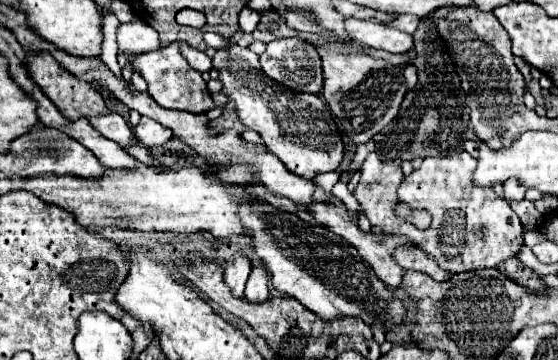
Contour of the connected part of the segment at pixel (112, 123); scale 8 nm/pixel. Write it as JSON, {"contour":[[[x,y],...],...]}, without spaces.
{"contour":[[[108,112],[108,114],[98,114],[98,116],[88,116],[88,122],[92,126],[96,126],[96,130],[108,138],[118,142],[120,146],[126,144],[136,144],[136,138],[132,138],[132,130],[128,128],[128,124],[124,122],[124,118],[116,112]]]}

